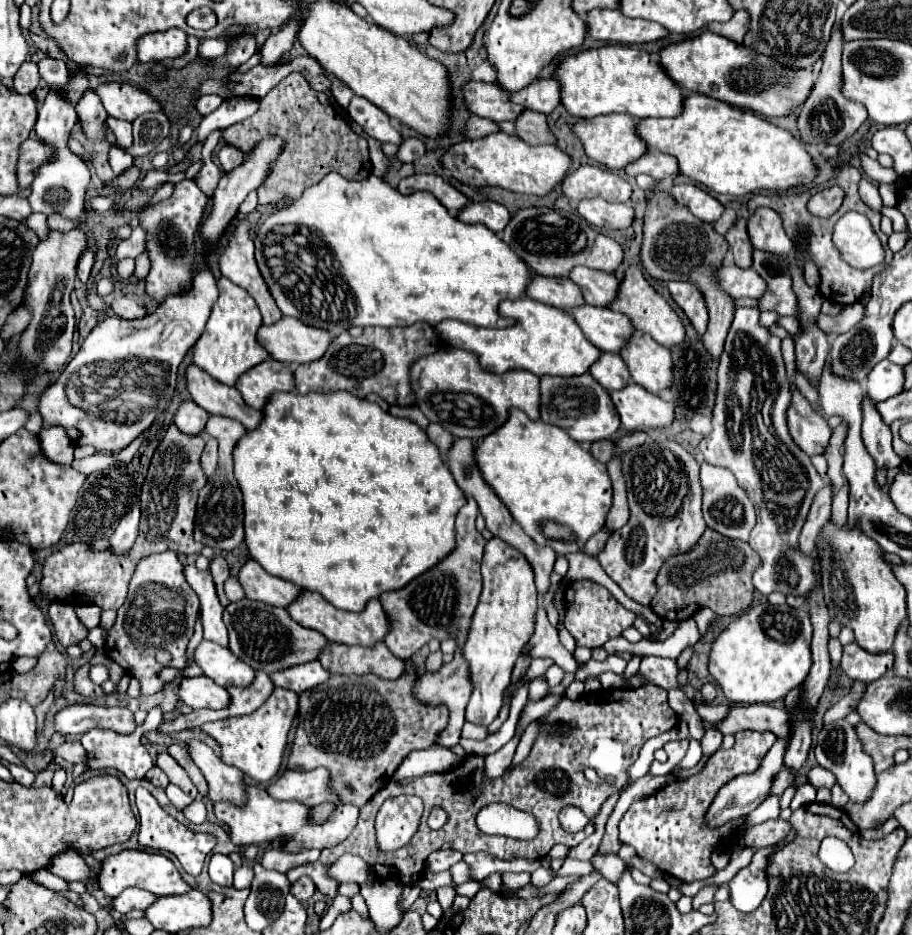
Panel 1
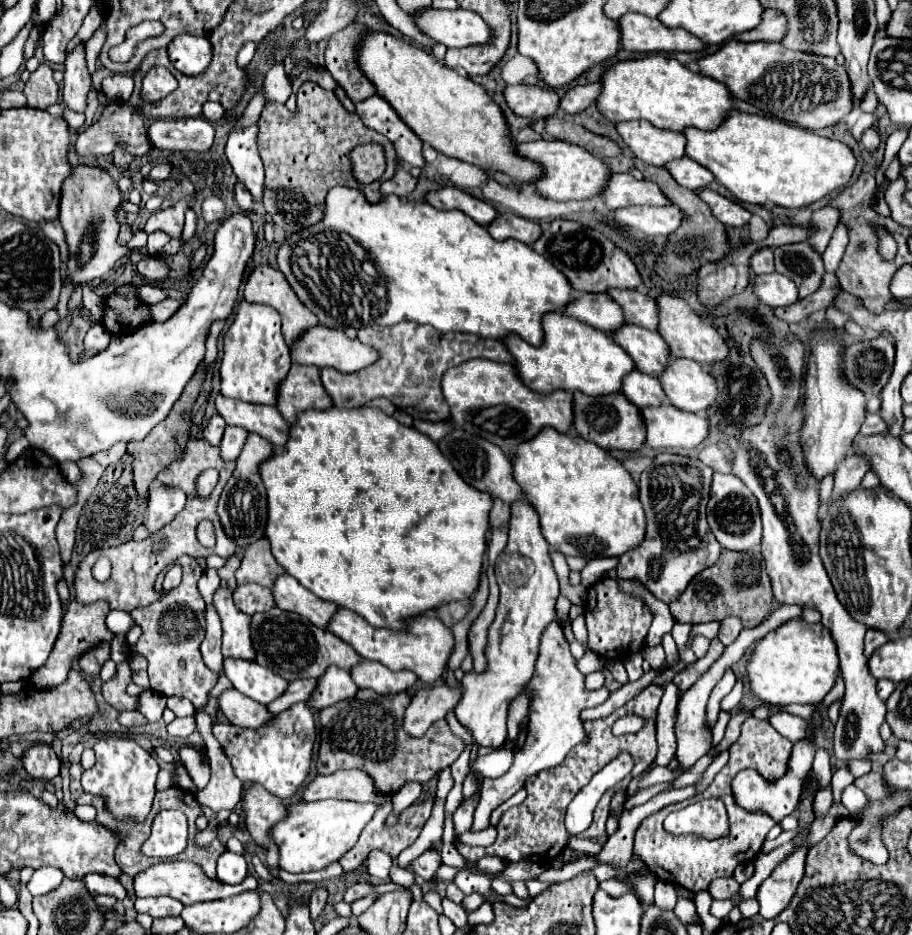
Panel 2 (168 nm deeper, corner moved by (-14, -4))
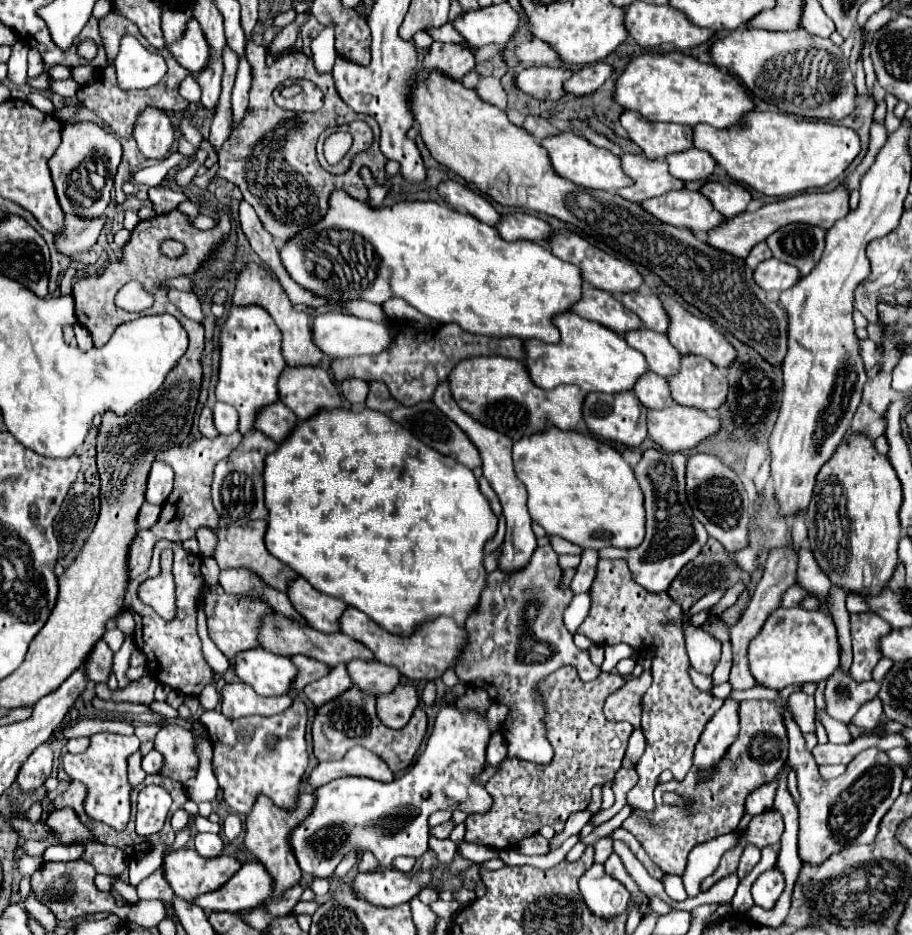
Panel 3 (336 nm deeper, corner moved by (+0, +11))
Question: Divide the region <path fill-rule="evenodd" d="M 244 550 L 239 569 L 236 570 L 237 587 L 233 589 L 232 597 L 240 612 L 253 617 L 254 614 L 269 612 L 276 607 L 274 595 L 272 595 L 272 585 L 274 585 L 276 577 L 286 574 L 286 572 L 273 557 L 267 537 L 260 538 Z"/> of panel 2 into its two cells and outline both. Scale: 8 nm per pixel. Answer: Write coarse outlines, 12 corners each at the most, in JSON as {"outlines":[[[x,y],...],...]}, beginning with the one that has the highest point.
{"outlines":[[[267,537],[244,550],[237,585],[272,589],[286,574],[273,557]],[[257,583],[237,585],[232,597],[251,617],[276,607],[272,589]]]}

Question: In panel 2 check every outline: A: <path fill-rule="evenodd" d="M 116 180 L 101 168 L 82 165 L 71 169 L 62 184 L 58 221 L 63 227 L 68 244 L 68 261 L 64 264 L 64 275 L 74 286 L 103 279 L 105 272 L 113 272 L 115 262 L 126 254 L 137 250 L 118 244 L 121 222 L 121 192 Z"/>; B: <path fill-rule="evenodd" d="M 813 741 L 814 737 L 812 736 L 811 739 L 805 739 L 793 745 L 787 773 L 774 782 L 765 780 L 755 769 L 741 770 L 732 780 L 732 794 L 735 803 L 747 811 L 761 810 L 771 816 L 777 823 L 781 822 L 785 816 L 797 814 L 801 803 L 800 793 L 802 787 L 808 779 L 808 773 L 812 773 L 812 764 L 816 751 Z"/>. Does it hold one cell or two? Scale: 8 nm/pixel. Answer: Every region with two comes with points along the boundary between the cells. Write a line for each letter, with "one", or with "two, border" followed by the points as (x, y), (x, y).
A: one
B: one

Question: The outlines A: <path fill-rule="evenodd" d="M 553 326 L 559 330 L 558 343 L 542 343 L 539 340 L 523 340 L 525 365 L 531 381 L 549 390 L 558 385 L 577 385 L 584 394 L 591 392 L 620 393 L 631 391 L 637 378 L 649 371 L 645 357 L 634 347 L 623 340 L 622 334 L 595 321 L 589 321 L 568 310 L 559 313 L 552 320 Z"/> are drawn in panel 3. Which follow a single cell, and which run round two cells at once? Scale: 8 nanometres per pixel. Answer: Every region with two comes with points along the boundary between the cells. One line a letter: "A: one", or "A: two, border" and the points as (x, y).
A: one

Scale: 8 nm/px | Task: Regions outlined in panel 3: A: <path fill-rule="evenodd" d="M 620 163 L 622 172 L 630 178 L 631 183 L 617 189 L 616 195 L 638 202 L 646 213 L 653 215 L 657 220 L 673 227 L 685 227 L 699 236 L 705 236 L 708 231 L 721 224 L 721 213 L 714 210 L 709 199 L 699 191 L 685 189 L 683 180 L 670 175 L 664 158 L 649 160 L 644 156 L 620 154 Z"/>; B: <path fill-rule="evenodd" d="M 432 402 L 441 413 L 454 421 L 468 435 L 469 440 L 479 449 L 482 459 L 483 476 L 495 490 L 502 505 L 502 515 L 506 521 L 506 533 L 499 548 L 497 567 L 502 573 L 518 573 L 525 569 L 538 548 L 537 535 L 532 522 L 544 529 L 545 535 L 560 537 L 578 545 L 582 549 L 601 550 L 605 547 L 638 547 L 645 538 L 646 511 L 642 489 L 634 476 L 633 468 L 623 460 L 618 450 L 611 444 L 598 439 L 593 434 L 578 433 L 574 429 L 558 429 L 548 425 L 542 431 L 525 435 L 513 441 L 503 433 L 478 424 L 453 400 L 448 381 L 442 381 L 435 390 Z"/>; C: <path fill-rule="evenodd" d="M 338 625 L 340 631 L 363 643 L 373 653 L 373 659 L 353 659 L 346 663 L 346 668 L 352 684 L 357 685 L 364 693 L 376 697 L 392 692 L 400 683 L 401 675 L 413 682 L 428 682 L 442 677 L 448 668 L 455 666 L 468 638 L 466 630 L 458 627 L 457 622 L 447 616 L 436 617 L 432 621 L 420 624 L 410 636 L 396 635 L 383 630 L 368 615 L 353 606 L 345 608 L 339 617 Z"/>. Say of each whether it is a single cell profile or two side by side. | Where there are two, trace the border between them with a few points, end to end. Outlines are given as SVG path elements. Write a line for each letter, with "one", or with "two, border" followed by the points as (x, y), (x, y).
A: two, border (684, 188), (669, 190), (638, 202)
B: two, border (514, 441), (511, 445), (511, 459), (516, 476), (525, 487), (526, 507), (532, 521)
C: two, border (373, 658), (391, 664), (402, 674)

